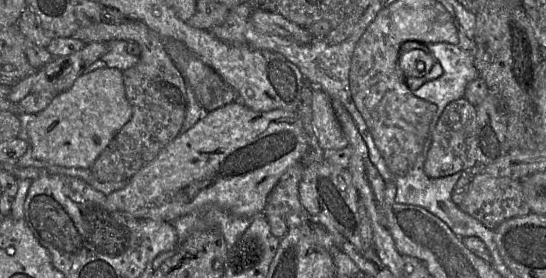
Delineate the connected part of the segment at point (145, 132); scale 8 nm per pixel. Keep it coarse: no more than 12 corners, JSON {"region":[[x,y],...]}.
{"region":[[142,21],[71,38],[136,42],[122,71],[131,119],[90,167],[130,180],[181,133],[186,82]]}

